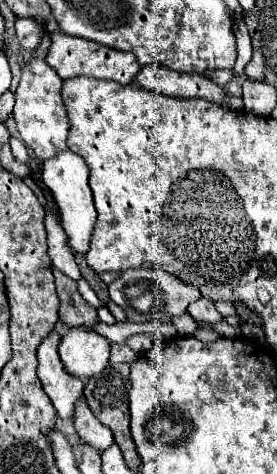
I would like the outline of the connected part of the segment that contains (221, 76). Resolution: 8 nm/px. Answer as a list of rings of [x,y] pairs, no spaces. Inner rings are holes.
[[[217,69],[217,71],[207,71],[205,73],[211,81],[215,81],[217,85],[225,85],[231,77],[233,77],[233,71],[229,71],[229,69]]]

